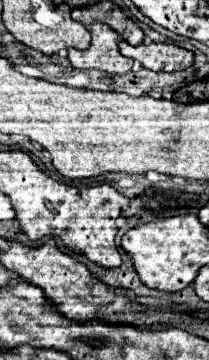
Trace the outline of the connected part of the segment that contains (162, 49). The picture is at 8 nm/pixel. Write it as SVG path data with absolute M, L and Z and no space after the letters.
M121 41L119 51L125 57L139 61L143 67L153 71L181 71L193 65L191 51L169 43L149 43L149 45L141 43L133 47L127 41Z

